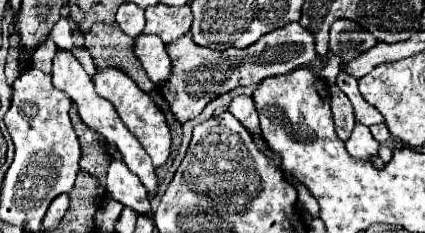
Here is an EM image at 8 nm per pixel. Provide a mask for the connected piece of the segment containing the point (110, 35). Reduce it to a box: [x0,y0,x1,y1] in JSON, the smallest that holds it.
[84,24,154,92]

